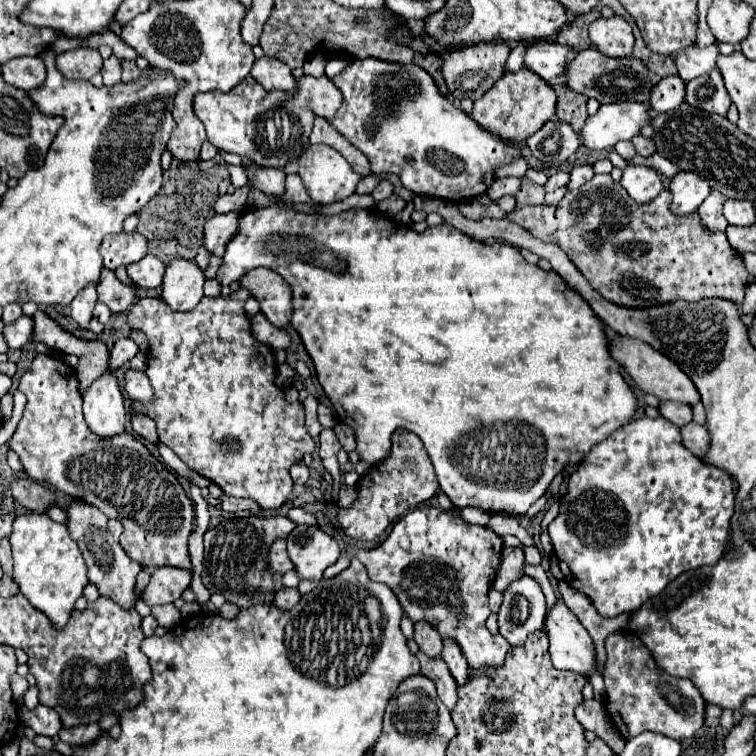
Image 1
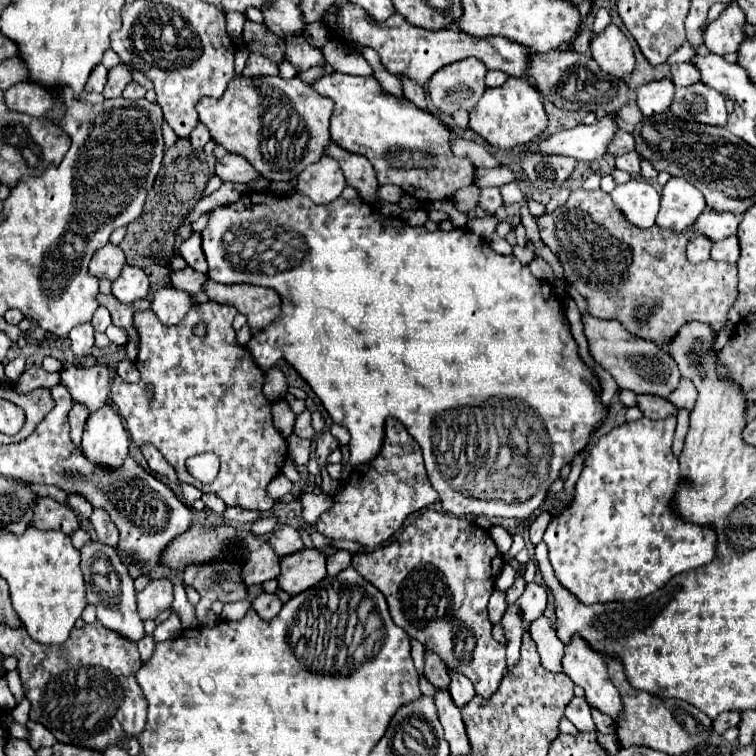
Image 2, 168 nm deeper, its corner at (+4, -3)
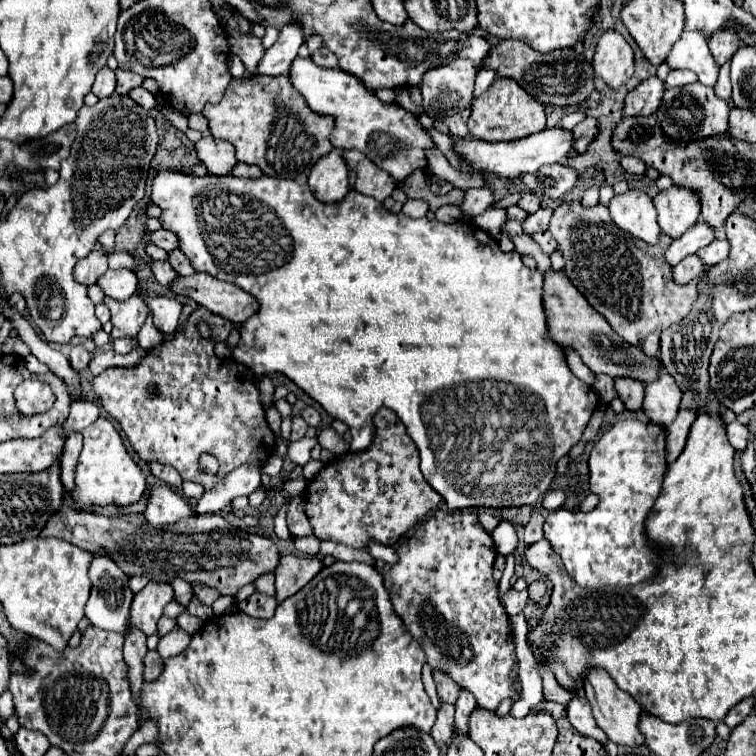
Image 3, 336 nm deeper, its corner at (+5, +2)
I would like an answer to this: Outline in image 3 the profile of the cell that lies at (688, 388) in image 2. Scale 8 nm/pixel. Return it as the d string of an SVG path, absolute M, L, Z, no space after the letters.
M665 371L659 379L645 385L643 411L649 417L649 421L659 427L669 427L675 421L679 401L681 393L679 389L675 389L675 381L671 381L671 377L667 377Z

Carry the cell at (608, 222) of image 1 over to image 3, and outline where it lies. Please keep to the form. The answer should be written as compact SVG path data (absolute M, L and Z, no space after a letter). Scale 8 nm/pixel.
M565 201L561 203L551 217L549 231L553 233L555 241L559 243L563 257L565 257L565 273L571 279L571 283L585 295L585 299L595 307L597 313L601 313L613 331L631 347L639 347L647 357L659 355L659 335L671 327L673 323L679 323L691 309L697 297L697 281L703 277L703 273L691 281L691 285L675 285L671 283L671 267L663 261L663 249L671 243L671 239L661 237L659 245L649 245L647 249L637 247L637 239L629 233L623 233L617 229L617 225L609 217L609 209L605 205L595 205L591 209L583 209L579 201Z

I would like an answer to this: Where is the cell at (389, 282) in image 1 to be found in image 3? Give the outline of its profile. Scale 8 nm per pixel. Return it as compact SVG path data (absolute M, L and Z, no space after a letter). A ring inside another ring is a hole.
M161 171L161 173L157 173L157 177L153 179L153 187L151 187L151 195L149 195L149 197L151 197L151 201L153 201L155 205L159 205L161 211L163 211L161 217L159 217L163 229L167 229L167 231L171 231L171 233L177 235L177 239L179 239L179 251L191 261L191 265L193 265L193 269L195 269L197 273L203 271L203 273L213 275L215 279L235 283L237 287L241 287L243 291L247 291L249 295L253 295L253 297L259 301L257 313L255 313L253 317L249 317L245 323L239 325L241 339L239 339L239 345L237 345L235 351L233 351L233 359L235 359L237 363L245 365L245 367L251 367L255 375L269 375L269 373L275 373L275 371L287 375L297 387L301 387L311 399L315 399L331 417L343 421L343 423L349 427L349 431L351 431L351 435L353 435L351 451L363 451L363 449L371 443L371 437L373 437L373 431L375 431L375 427L373 427L373 415L377 413L377 409L389 407L389 409L393 409L393 411L399 415L399 419L405 423L407 433L413 437L415 445L419 447L419 453L421 453L421 473L423 473L425 479L431 483L431 487L443 497L443 501L447 503L449 511L457 511L457 509L465 509L465 507L493 507L493 509L497 509L497 507L499 507L499 509L501 509L501 507L521 507L521 505L535 503L539 497L545 495L545 491L549 489L549 483L551 483L553 477L555 477L557 461L559 461L565 453L569 453L569 449L581 439L581 435L583 435L583 431L585 431L585 427L587 427L587 421L589 421L591 413L595 411L599 399L597 399L595 391L593 391L589 385L585 385L581 379L577 379L577 377L571 373L571 369L569 369L567 363L565 363L563 349L559 349L559 347L551 341L551 337L547 337L547 325L545 325L543 301L541 301L543 275L541 275L537 269L525 267L517 251L503 253L503 251L497 247L497 241L495 241L489 233L485 233L483 229L479 229L477 225L467 223L467 221L455 221L455 223L449 223L449 225L447 225L447 223L441 223L441 221L437 221L437 219L427 219L427 217L423 217L423 219L411 219L411 217L407 217L405 213L389 213L389 211L385 211L383 203L379 203L379 201L375 203L373 197L361 195L361 193L357 193L357 191L351 191L351 193L345 197L345 201L341 201L341 203L323 205L321 201L317 201L317 199L313 197L309 185L299 185L299 183L295 183L293 179L277 179L277 177L267 177L267 175L261 175L259 179L243 179L243 177L239 179L239 177L233 177L233 175L219 177L219 175L207 173L205 177L197 177L197 175L187 175L187 173ZM539 399L541 399L541 403L543 403L543 407L545 407L547 423L539 423ZM481 425L501 425L501 427L499 427L499 435L501 435L501 437L503 437L503 431L505 431L505 429L507 429L507 431L521 431L521 429L527 429L527 431L529 431L529 437L531 437L531 439L529 439L529 449L521 449L521 451L527 451L527 463L525 463L525 469L527 469L527 471L513 471L513 449L505 449L505 441L503 441L501 437L499 437L495 443L491 443L491 445L489 445L487 441L481 441Z

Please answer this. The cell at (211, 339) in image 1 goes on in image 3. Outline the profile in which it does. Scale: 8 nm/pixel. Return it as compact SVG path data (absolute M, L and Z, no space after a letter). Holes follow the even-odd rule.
M199 307L173 341L153 347L137 367L113 367L93 377L93 391L103 409L119 421L141 461L171 465L179 471L183 481L201 483L209 491L239 465L269 459L275 437L265 421L259 391L253 383L253 371L233 359L207 355L203 349L205 341L199 339L197 331L199 321L211 327L215 343L225 341L233 329L223 317ZM149 385L157 387L157 395L149 395ZM203 453L217 457L217 475L207 475L199 469L199 457Z

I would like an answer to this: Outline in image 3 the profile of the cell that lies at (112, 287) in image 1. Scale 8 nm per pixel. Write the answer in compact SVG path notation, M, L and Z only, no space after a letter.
M133 295L127 301L115 301L105 297L105 305L111 309L111 323L113 323L111 339L137 337L149 313L147 305L139 299L139 295Z

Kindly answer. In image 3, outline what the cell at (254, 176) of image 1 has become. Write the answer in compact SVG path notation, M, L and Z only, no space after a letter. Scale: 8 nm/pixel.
M205 135L195 143L197 157L205 163L207 171L213 175L229 175L235 167L235 147L229 141Z

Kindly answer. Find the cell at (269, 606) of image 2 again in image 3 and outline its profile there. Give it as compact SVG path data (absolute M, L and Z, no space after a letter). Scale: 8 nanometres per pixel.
M253 593L251 597L247 597L245 601L239 603L239 609L243 613L247 613L249 617L255 617L255 619L269 619L269 617L273 617L275 607L277 607L275 597L267 597L263 593Z

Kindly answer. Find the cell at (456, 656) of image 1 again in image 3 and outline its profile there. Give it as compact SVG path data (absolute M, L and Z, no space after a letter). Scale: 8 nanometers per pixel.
M461 691L459 693L459 701L455 703L455 733L459 735L467 735L467 729L469 729L469 715L473 713L473 709L477 707L475 699L471 697L471 693L467 691Z

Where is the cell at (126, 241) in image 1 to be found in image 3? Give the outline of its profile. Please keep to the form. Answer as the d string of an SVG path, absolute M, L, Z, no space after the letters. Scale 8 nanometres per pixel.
M91 251L73 267L73 279L81 285L93 285L107 271L107 255L103 251Z

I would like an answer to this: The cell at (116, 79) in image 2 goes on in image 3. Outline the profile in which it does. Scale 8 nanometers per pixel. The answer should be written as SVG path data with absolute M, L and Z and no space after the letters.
M117 69L115 73L117 73L117 93L119 95L129 95L131 89L141 87L141 83L143 83L143 77L139 77L137 73L123 71L123 69Z

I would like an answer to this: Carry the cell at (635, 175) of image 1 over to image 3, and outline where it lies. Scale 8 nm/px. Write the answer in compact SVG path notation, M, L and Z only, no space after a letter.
M629 189L623 195L615 195L609 203L611 219L619 229L633 237L657 245L661 229L657 225L657 211L651 197L643 191Z

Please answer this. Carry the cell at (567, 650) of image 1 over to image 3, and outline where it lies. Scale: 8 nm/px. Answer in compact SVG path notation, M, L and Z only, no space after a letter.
M591 669L587 671L585 677L585 693L587 699L593 707L593 717L599 723L599 727L607 733L607 737L617 743L617 745L627 745L627 747L641 747L645 745L643 733L639 733L639 717L641 717L641 707L635 703L635 699L629 693L623 693L603 669Z

